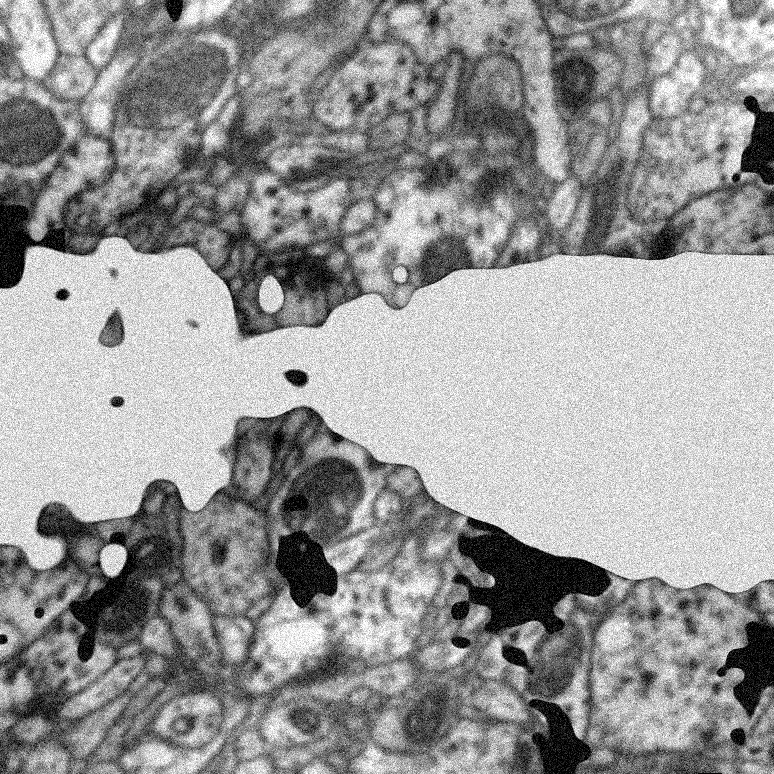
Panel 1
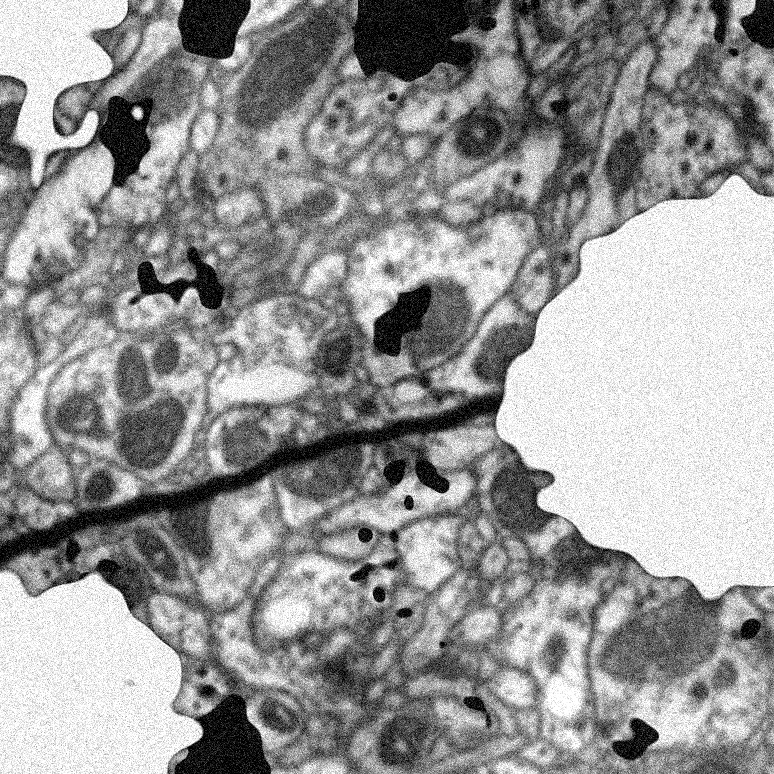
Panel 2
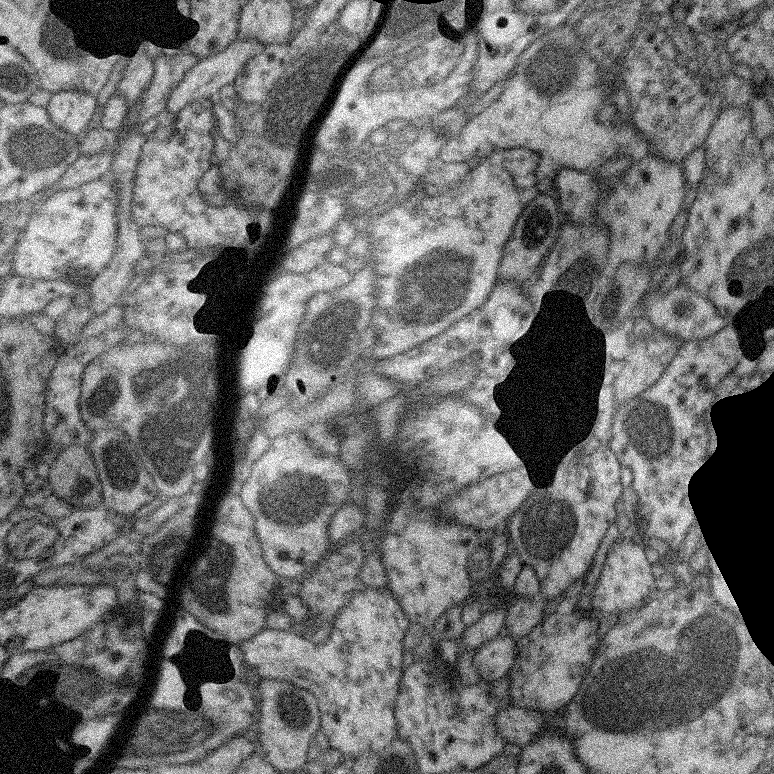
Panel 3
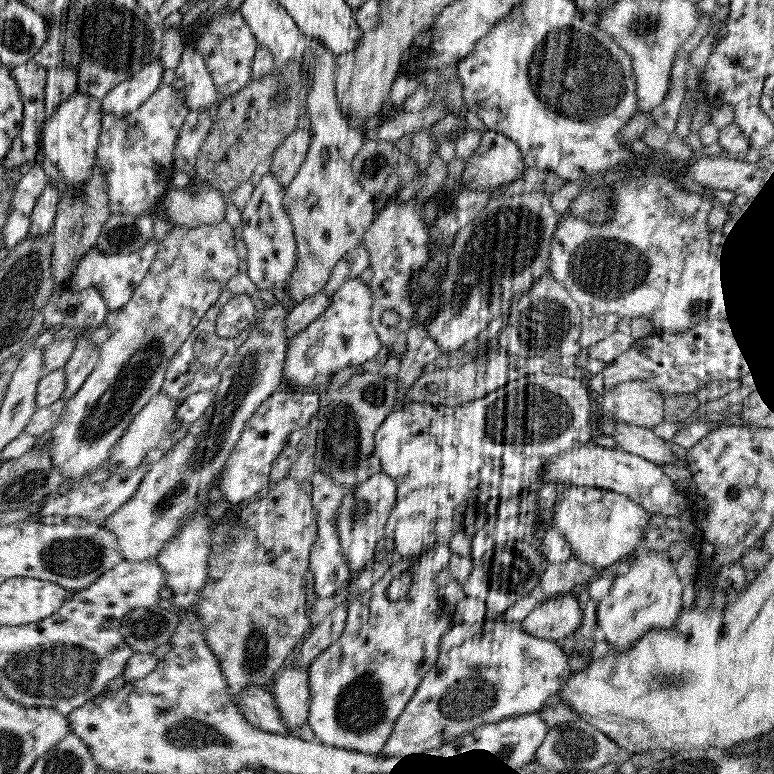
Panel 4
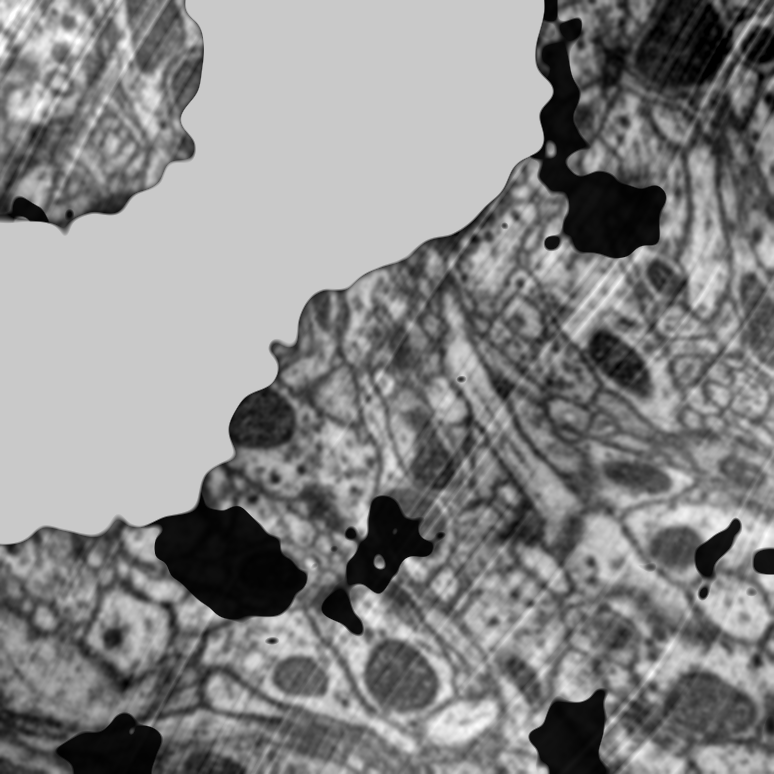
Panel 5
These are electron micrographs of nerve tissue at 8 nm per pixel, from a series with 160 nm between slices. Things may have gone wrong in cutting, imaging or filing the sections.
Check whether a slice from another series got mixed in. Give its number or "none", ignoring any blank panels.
none

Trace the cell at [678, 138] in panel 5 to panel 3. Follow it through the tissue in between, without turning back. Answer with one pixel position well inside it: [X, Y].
[209, 75]

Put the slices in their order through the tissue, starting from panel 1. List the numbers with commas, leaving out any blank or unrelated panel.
1, 2, 3, 4, 5

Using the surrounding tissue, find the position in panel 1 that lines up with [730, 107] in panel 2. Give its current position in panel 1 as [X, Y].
[749, 120]

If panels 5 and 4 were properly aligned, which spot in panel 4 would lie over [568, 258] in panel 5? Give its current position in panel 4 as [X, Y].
[203, 241]

